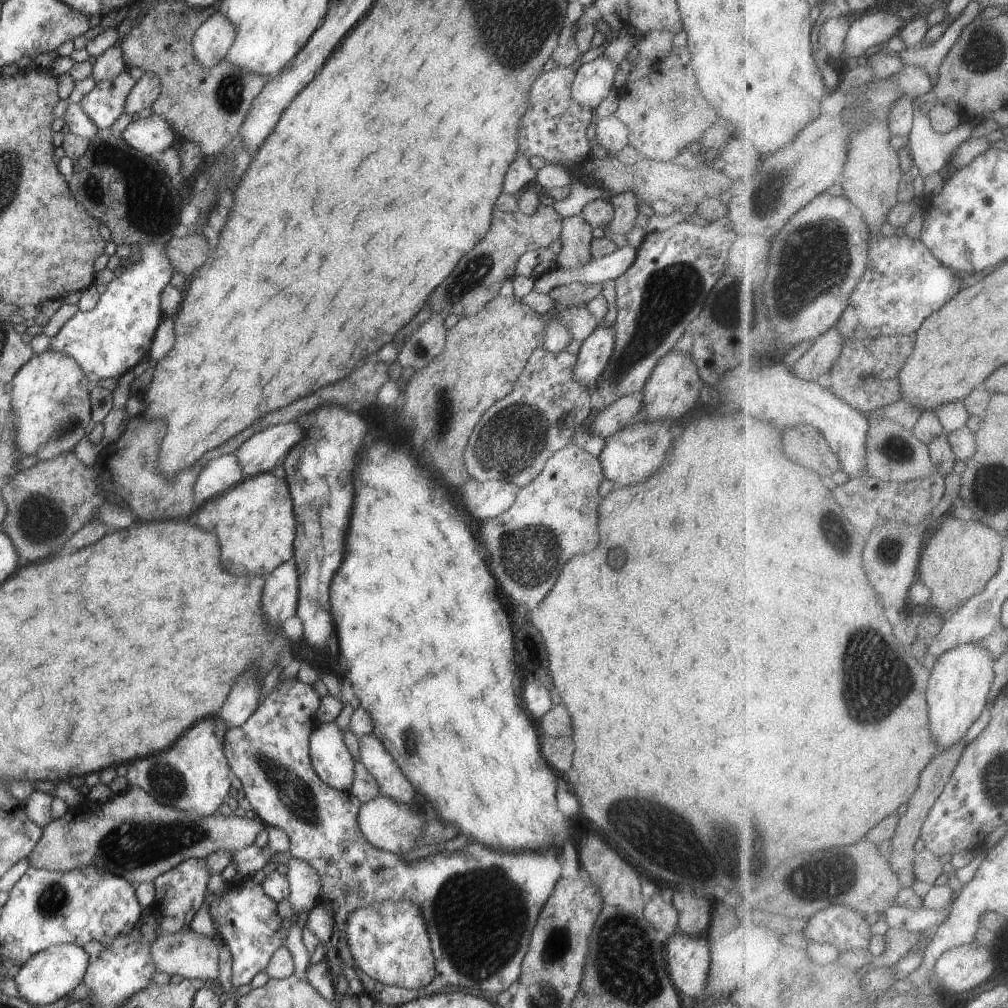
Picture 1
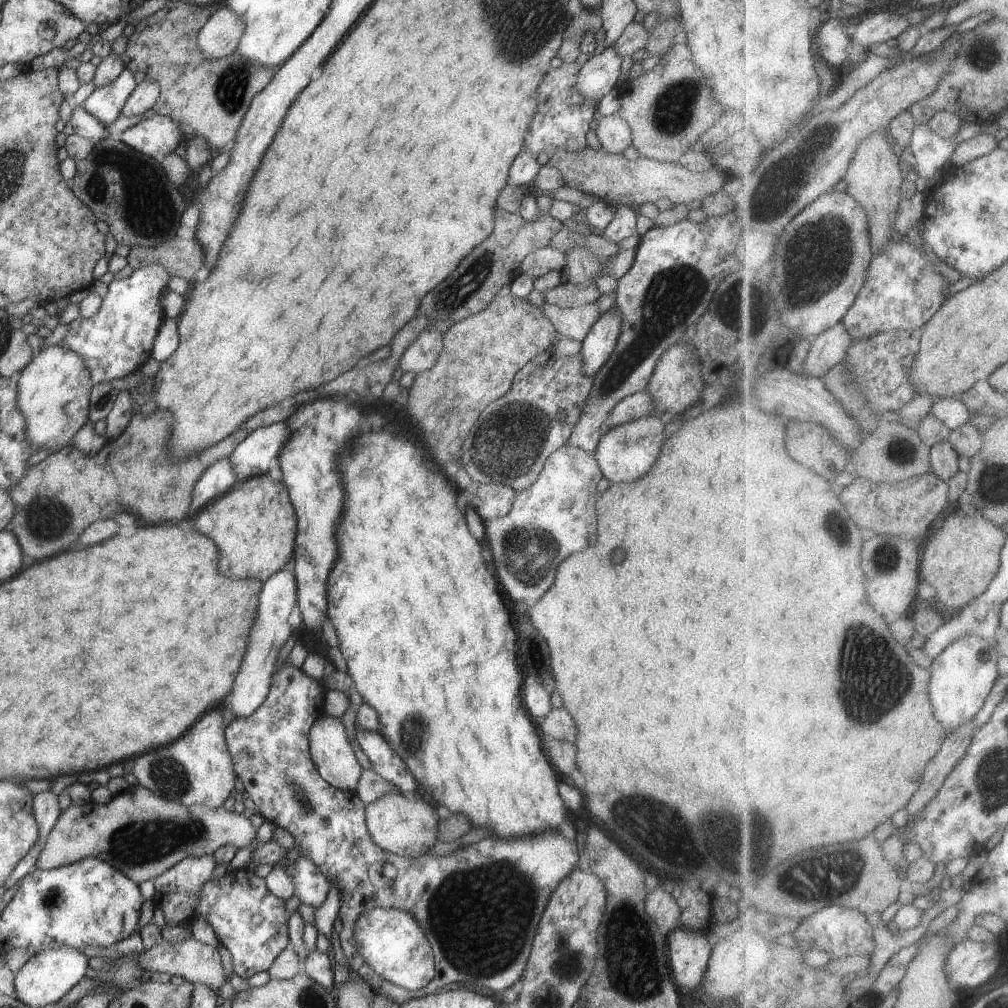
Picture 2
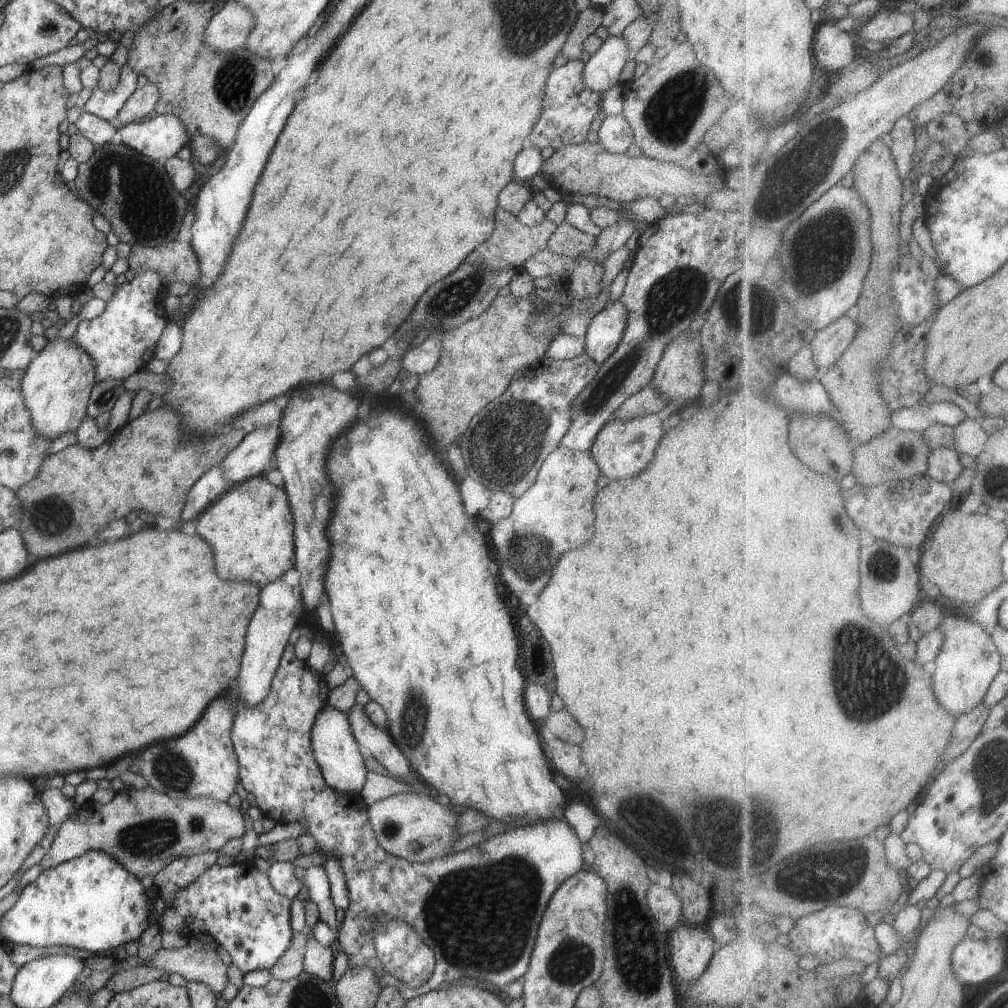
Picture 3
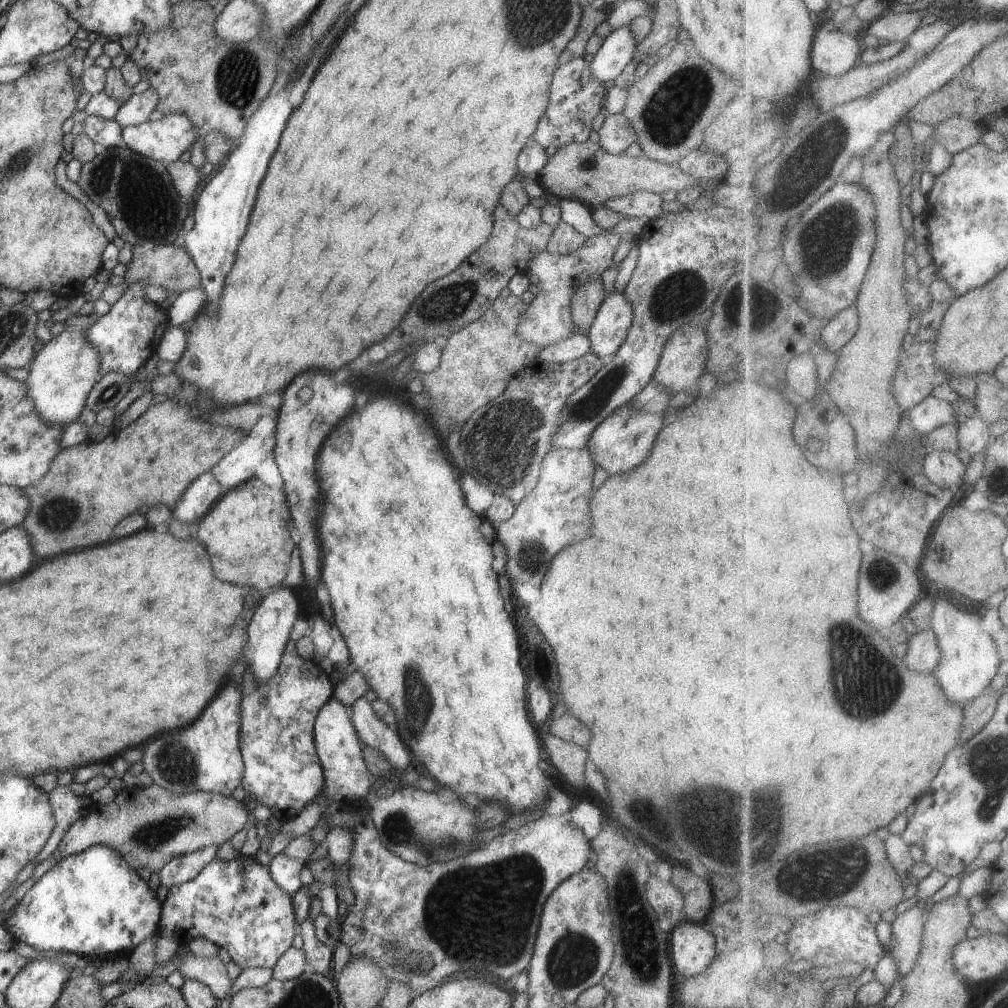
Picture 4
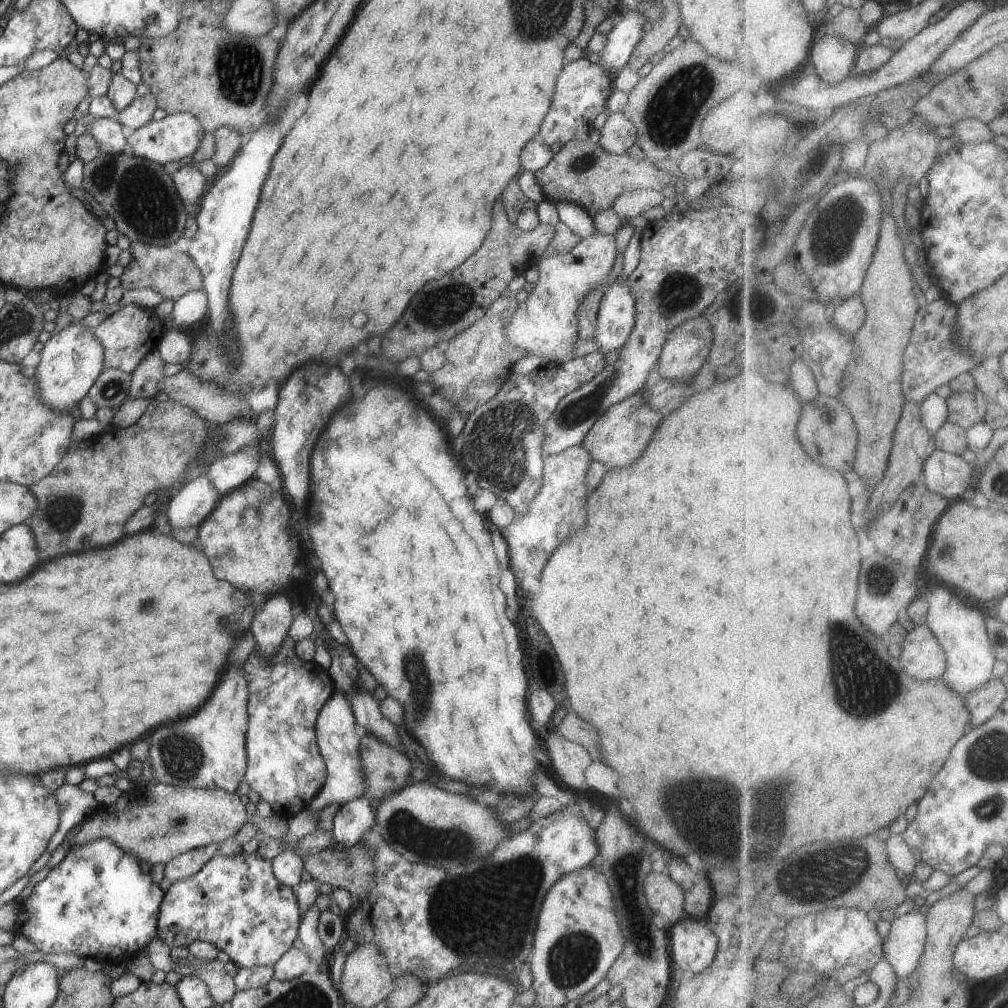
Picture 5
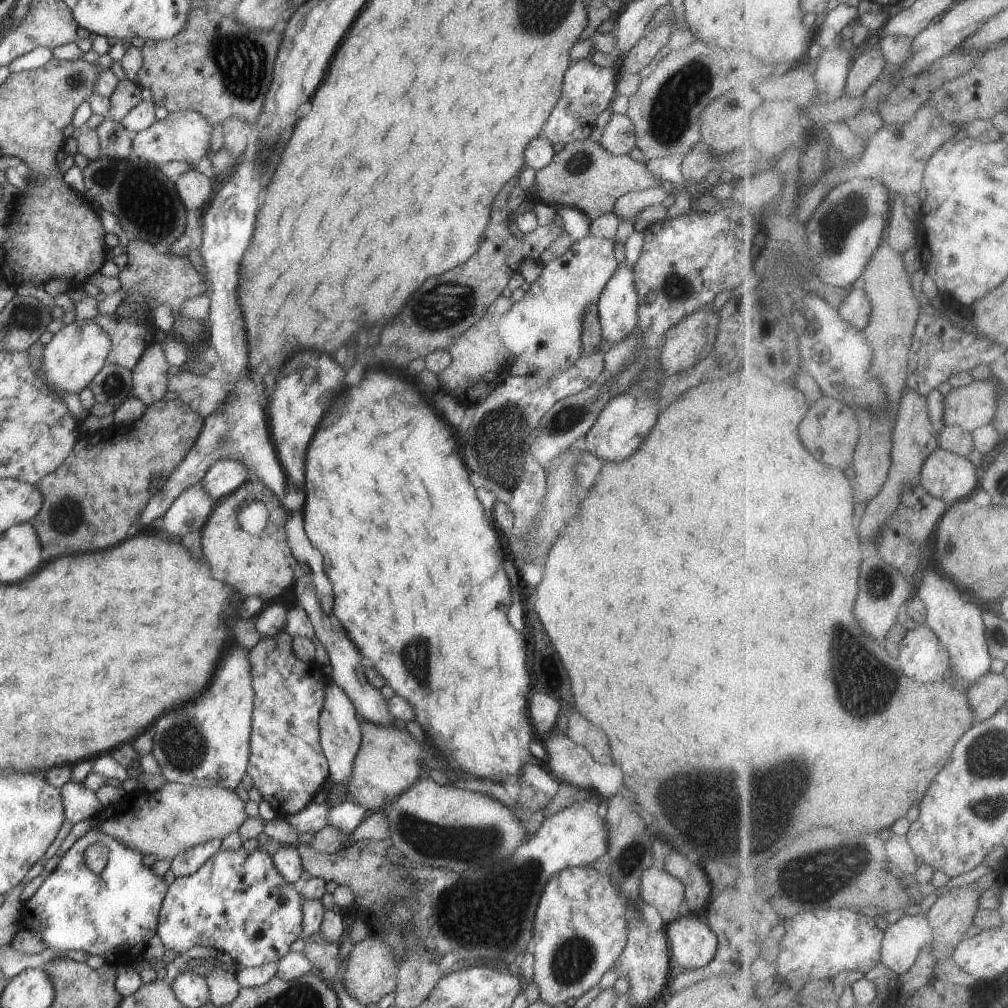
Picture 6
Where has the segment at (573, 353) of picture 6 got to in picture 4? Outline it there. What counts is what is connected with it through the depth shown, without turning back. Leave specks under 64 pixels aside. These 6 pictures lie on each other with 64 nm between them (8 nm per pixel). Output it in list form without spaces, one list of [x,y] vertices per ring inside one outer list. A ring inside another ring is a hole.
[[[612,229],[604,230],[599,236],[586,240],[583,247],[568,256],[554,255],[547,251],[535,253],[528,262],[526,274],[534,274],[539,279],[537,287],[541,294],[536,296],[530,307],[526,308],[526,314],[522,314],[516,334],[526,342],[538,344],[538,348],[542,348],[542,351],[576,334],[571,318],[571,301],[576,286],[580,280],[588,276],[602,275],[611,268],[613,256],[622,237],[622,234],[616,234]]]

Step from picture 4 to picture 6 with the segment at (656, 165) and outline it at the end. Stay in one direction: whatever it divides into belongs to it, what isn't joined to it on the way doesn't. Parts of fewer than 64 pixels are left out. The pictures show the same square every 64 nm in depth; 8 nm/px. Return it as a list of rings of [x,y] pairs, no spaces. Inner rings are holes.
[[[583,139],[567,143],[550,164],[536,171],[536,192],[527,198],[534,203],[542,202],[556,208],[570,206],[582,210],[592,222],[604,214],[613,213],[620,196],[658,187],[662,187],[662,180],[648,170],[646,163],[632,160],[630,155],[612,155],[600,143]]]

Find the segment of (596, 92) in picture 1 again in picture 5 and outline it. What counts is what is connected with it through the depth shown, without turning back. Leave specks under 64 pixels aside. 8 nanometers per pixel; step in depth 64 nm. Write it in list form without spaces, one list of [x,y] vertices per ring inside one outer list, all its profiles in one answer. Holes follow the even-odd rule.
[[[632,10],[626,12],[624,16],[618,16],[616,20],[618,22],[607,35],[606,48],[600,52],[598,63],[600,70],[604,70],[612,78],[615,78],[632,58],[638,42],[645,34],[642,32],[642,26],[647,18],[644,14]]]

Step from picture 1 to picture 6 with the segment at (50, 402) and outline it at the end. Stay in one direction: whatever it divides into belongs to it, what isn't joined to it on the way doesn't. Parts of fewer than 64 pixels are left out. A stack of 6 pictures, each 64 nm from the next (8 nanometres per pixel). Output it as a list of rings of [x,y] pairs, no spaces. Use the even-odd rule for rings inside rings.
[[[91,319],[70,322],[58,330],[44,348],[40,359],[41,369],[44,371],[42,380],[58,398],[63,399],[63,393],[80,394],[105,366],[109,353],[110,338],[106,336],[106,332],[102,332],[101,325]]]

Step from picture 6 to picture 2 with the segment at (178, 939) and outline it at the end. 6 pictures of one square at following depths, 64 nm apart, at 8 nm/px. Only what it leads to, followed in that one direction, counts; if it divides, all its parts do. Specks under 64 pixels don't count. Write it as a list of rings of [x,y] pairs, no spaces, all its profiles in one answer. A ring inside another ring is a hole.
[[[245,868],[206,880],[202,890],[198,890],[194,917],[212,926],[219,943],[232,953],[234,973],[248,980],[258,972],[268,971],[278,954],[288,946],[287,912],[286,902],[267,890],[264,879]]]

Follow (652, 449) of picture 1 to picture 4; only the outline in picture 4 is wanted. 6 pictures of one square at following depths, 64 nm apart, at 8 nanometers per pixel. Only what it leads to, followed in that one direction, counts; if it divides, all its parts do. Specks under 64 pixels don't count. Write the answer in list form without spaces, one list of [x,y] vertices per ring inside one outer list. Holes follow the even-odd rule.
[[[624,405],[608,416],[590,436],[587,450],[596,466],[602,467],[609,476],[626,474],[642,466],[652,452],[652,446],[664,428],[662,414],[638,412]]]

